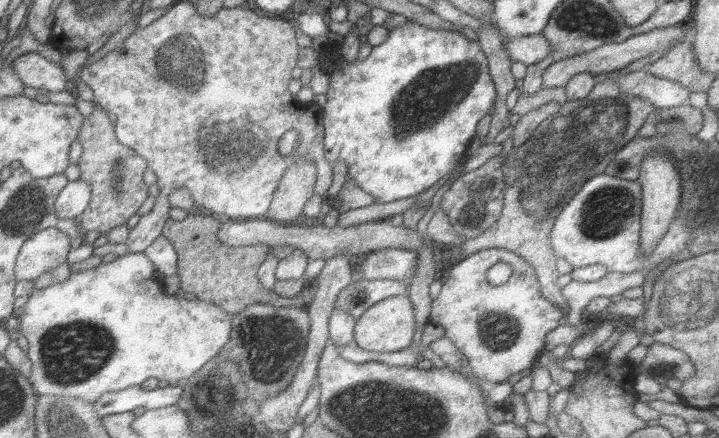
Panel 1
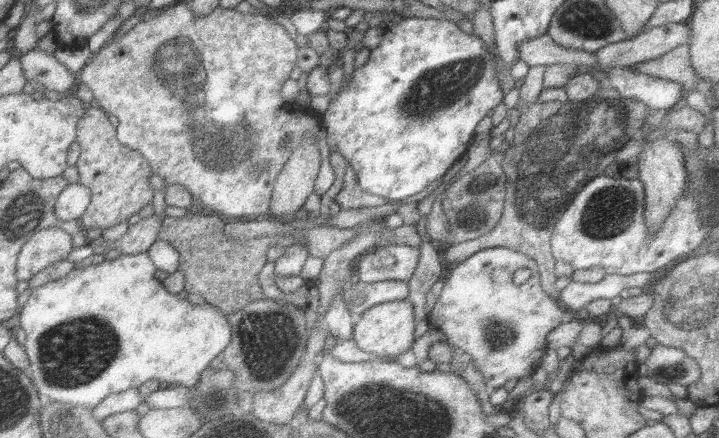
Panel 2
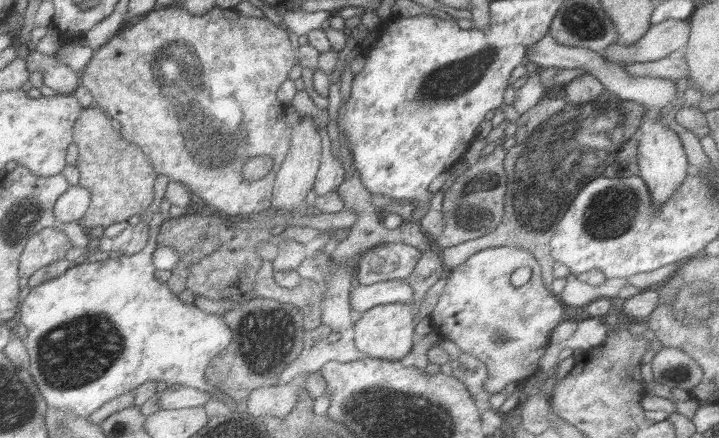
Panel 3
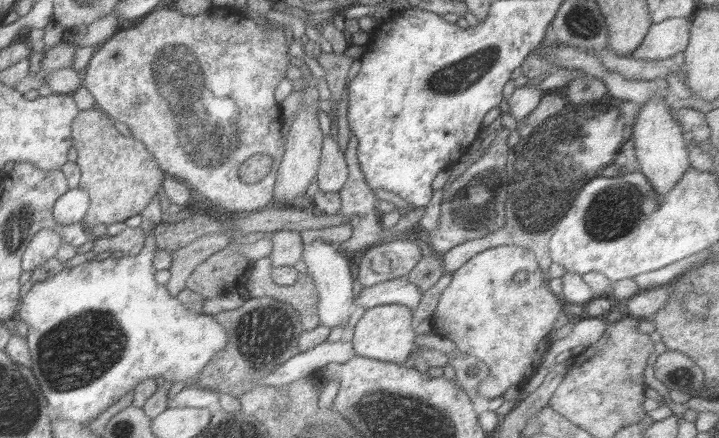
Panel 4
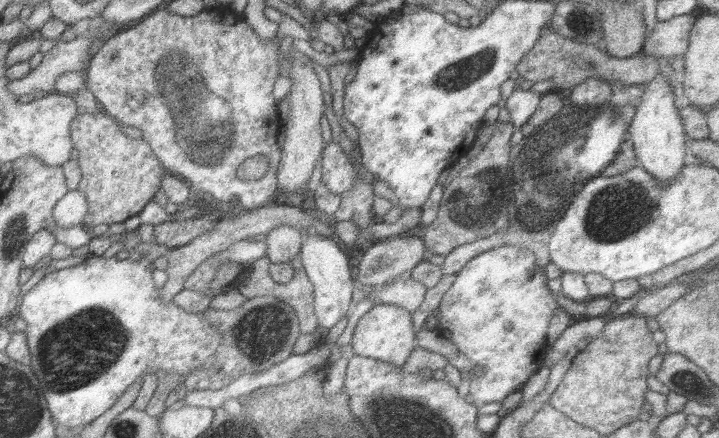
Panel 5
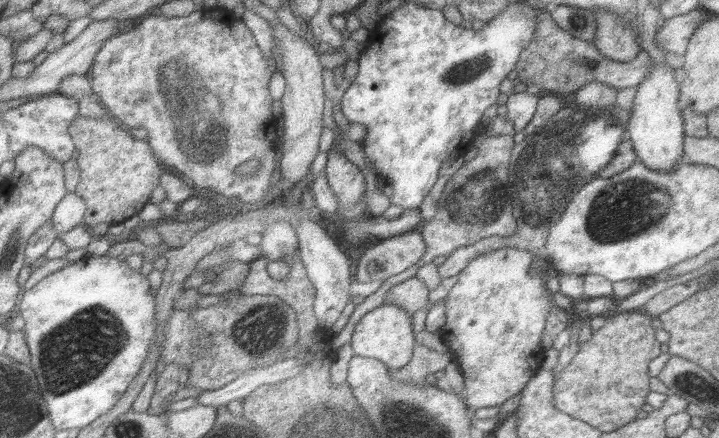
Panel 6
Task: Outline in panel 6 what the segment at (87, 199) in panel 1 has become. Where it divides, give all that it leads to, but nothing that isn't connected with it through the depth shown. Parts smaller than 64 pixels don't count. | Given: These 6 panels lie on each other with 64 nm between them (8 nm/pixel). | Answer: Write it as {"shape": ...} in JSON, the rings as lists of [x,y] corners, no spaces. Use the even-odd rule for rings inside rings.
{"shape":[[[77,192],[75,194],[67,194],[67,198],[57,206],[57,212],[55,212],[55,228],[59,230],[61,238],[67,236],[67,232],[75,232],[79,226],[85,224],[85,216],[87,216],[87,202],[83,196],[79,196]]]}

